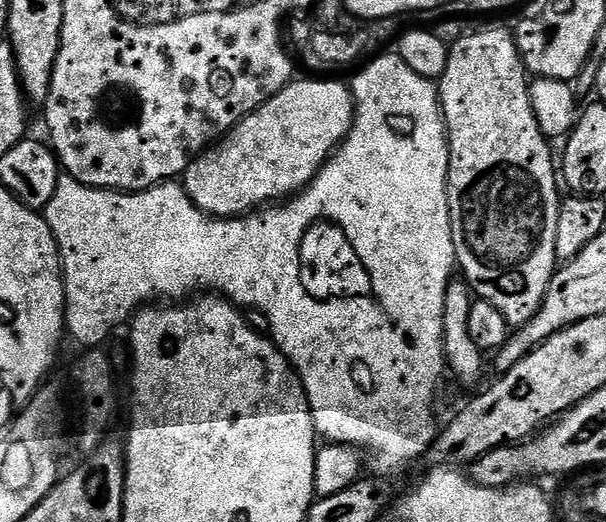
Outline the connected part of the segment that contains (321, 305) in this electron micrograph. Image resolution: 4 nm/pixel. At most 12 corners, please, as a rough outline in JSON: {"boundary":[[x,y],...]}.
{"boundary":[[379,54],[307,188],[237,218],[59,175],[65,331],[255,308],[323,441],[438,439],[435,81]]}

